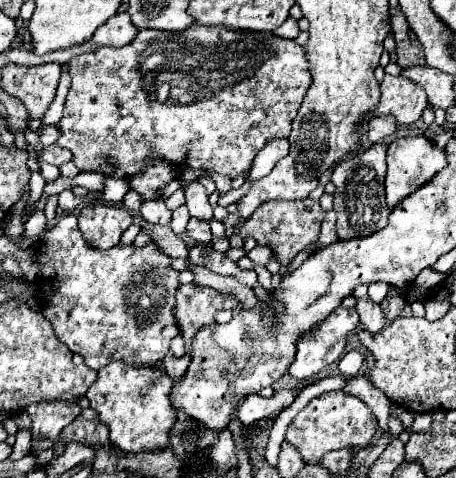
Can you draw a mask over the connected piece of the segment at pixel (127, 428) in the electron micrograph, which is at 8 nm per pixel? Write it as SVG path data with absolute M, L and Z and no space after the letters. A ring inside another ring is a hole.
M108 364L108 368L100 368L98 380L90 386L86 392L86 398L90 400L90 406L98 412L102 424L108 424L110 428L110 442L116 444L124 452L156 452L170 448L170 430L176 422L176 412L172 412L172 406L168 404L168 392L172 390L172 380L166 374L160 374L158 370L144 368L144 366L128 366L128 364Z

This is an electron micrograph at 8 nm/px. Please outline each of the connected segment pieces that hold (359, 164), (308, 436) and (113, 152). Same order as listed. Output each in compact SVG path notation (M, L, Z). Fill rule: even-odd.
M374 144L366 152L356 152L348 160L342 160L334 172L334 212L338 214L338 240L352 240L372 236L388 224L390 208L384 200L384 176L386 176L386 146Z
M340 390L340 392L326 392L310 400L310 404L294 416L286 432L286 440L298 448L304 462L316 462L330 450L340 450L348 446L358 446L358 448L368 446L376 434L376 428L378 422L372 410L356 396Z
M192 24L190 28L182 32L166 32L166 30L140 30L136 40L132 44L126 44L122 48L102 46L94 52L86 52L80 56L74 56L66 70L70 72L72 84L64 102L64 114L58 122L60 138L56 140L58 146L68 148L72 152L72 162L80 172L100 172L110 178L132 178L138 176L152 158L160 158L164 162L170 162L174 166L186 164L194 170L214 170L220 174L226 174L230 178L236 178L244 172L250 172L254 156L258 150L262 150L270 140L288 136L290 124L298 114L298 108L302 104L304 92L310 84L310 72L308 62L304 60L304 50L294 40L284 40L268 32L252 32L252 30L230 30L224 26L200 26Z

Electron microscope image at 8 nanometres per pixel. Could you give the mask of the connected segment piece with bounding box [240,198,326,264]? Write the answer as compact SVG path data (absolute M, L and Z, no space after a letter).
M304 198L304 200L296 200L296 202L280 202L280 200L268 200L264 204L258 206L258 210L250 216L250 220L244 222L244 226L240 228L242 236L252 236L258 240L258 244L266 244L266 242L274 242L274 256L280 262L290 264L290 260L310 242L314 242L318 238L320 232L320 218L324 218L324 210L320 208L320 204L316 200Z

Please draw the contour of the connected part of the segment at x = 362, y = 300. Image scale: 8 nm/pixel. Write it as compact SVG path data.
M368 286L356 288L356 292L354 292L354 296L358 300L356 310L360 312L360 324L362 324L360 328L370 332L370 334L376 334L376 332L380 332L388 324L388 320L386 320L382 308L376 306L372 300L368 300L366 290L368 290Z

